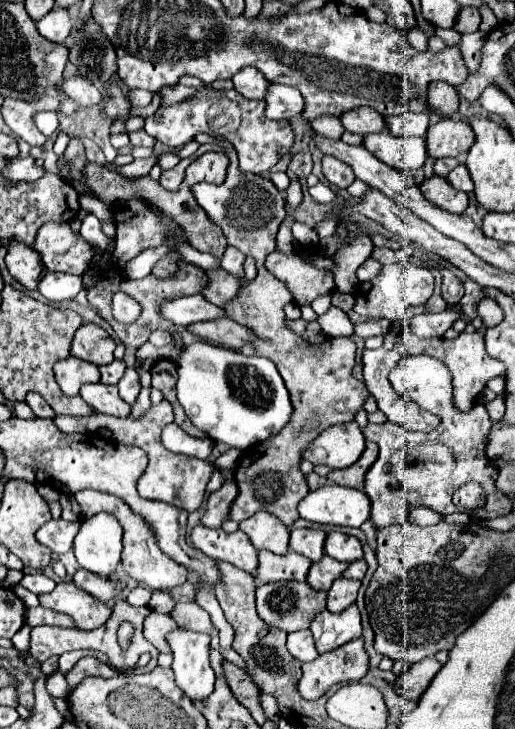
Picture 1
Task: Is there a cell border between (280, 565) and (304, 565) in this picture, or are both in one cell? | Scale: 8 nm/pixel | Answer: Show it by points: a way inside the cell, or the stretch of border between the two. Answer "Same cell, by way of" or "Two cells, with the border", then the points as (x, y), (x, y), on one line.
Same cell, by way of (292, 563)

